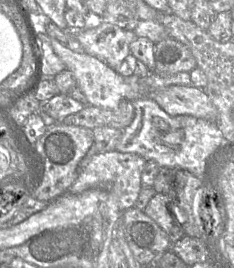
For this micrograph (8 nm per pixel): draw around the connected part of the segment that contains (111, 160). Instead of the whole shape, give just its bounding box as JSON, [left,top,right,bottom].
[69,150,146,212]

